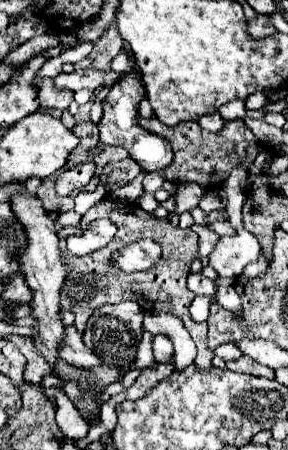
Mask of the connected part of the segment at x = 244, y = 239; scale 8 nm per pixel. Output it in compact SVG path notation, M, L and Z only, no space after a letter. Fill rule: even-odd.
M238 229L232 237L220 237L218 245L210 253L210 267L216 269L220 277L236 279L248 263L256 263L260 257L258 239L246 231Z

